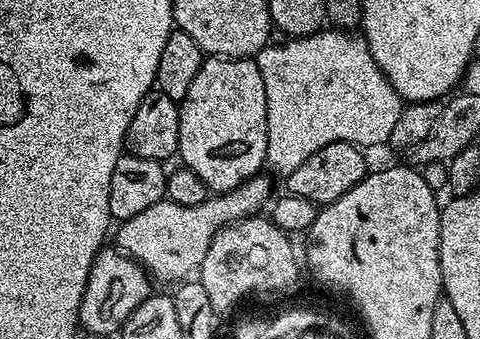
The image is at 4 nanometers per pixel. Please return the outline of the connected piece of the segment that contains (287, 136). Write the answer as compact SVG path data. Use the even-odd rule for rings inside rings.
M339 30L315 32L312 36L288 38L283 42L285 44L273 43L263 48L254 57L262 74L262 86L266 86L267 163L273 164L281 172L281 177L294 174L310 154L318 154L318 150L322 150L322 146L330 146L330 142L355 144L361 150L369 150L375 144L388 144L394 122L398 122L402 101L374 62L368 43L359 35Z

